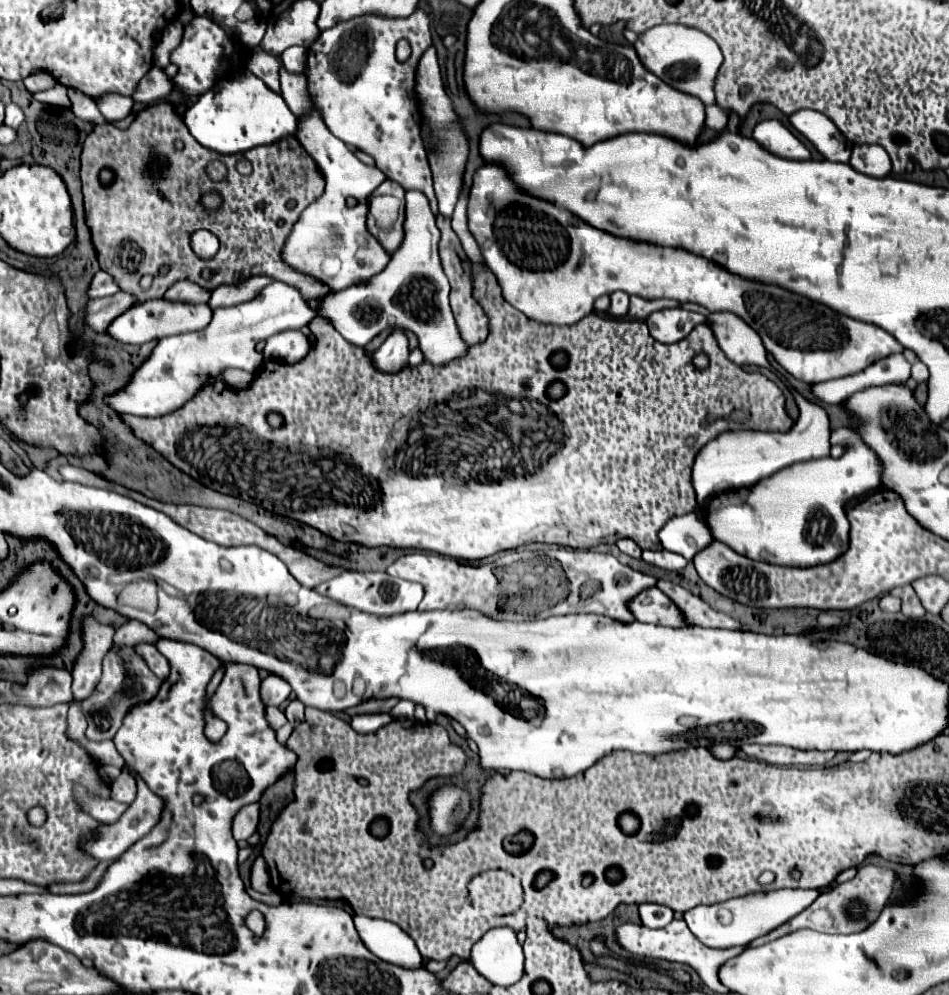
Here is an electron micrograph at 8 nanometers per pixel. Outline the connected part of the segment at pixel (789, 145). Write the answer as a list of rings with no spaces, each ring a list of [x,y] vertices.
[[[767,119],[757,123],[753,137],[767,151],[783,159],[809,159],[807,147],[777,119]]]

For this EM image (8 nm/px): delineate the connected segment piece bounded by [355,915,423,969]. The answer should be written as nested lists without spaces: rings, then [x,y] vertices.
[[[355,915],[355,923],[361,941],[373,955],[399,967],[421,967],[421,953],[417,951],[413,939],[405,935],[399,925],[383,919],[371,919],[365,915]]]

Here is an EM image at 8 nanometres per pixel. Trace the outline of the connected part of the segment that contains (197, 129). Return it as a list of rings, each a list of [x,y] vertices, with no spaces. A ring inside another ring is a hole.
[[[239,69],[237,73],[225,77],[213,91],[205,93],[191,109],[187,109],[183,113],[183,123],[203,147],[221,155],[233,155],[245,153],[259,145],[271,145],[287,135],[295,135],[299,119],[289,111],[279,93],[273,93],[251,71]]]

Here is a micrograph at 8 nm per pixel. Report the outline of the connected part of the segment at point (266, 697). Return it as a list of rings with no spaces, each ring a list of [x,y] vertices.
[[[267,675],[263,681],[261,681],[261,687],[259,687],[259,693],[261,693],[261,701],[265,701],[265,705],[275,705],[279,707],[281,703],[287,701],[289,693],[291,693],[291,687],[287,683],[283,683],[281,677],[275,677],[275,675]]]

